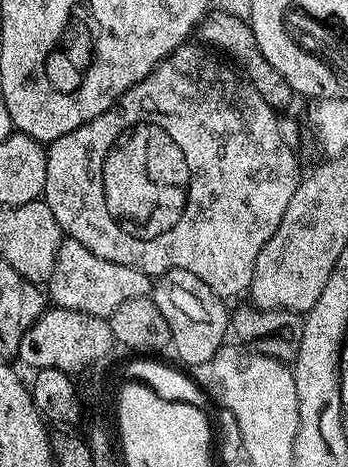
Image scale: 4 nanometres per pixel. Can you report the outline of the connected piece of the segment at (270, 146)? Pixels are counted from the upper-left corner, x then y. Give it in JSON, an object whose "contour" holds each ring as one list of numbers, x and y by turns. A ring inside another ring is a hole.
{"contour":[[190,46,177,47,163,63,158,64,157,69,151,75,144,77,144,81,132,85,132,89,125,91,118,102,113,107,109,107,103,115,88,121,88,125,80,125,80,129,76,129,72,133,64,133,64,137,58,138,55,143,46,147,44,201,48,205,48,209,52,209,52,217,56,217,63,232,69,238,80,241,80,245,84,245,84,249,96,253,96,257,104,257,104,261,112,261,116,265,128,265,132,269,140,269,151,277,163,275,165,271,184,269,188,273,196,273,196,277,200,277,200,281,204,281,204,285,208,285,208,289,212,289,223,297,229,297,229,295,238,295,241,291,243,294,249,288,252,281,252,269,256,269,256,257,260,257,260,249,264,249,268,237,272,237,272,233,276,233,280,220,284,218,284,209,288,209,288,201,292,201,292,193,296,193,298,188,300,182,298,159,294,156,295,148,289,147,280,135,279,112,270,107,268,101,264,101,264,97,260,97,260,93,256,93,256,89,250,86,233,66,225,67,220,60,213,59,210,56,213,54,205,46],[198,123,202,123,204,129,210,129,210,133,212,133,210,139,218,141,218,159,216,161,218,161,220,169,218,169,216,187,220,189,220,193,216,197,214,211,166,211,166,205,170,205,170,203,166,203,166,189,164,189,166,185,162,183,162,155,170,155,170,139,168,139,168,131,164,131,164,129,184,129,184,127,194,129]]}

